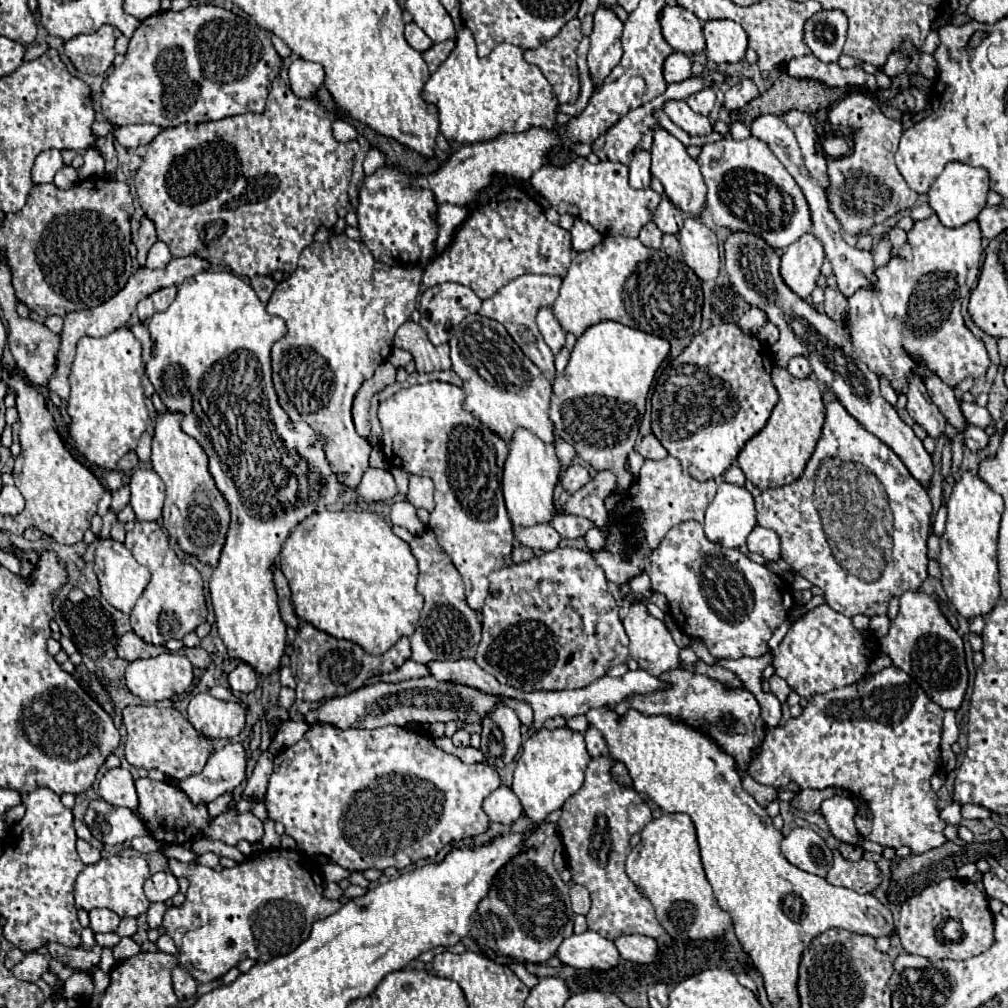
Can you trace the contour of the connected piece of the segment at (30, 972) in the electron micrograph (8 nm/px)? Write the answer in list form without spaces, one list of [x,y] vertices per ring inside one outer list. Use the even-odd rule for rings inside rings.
[[[28,952],[26,958],[12,968],[14,976],[26,982],[36,982],[46,970],[48,970],[48,960],[38,952]]]

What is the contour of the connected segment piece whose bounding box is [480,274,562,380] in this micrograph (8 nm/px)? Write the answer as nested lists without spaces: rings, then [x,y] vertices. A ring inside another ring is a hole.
[[[524,274],[524,276],[518,276],[518,278],[510,280],[506,286],[502,286],[492,298],[484,300],[482,308],[480,308],[480,316],[486,316],[486,318],[492,318],[492,320],[500,322],[508,330],[508,334],[514,338],[514,342],[522,348],[522,352],[542,370],[542,374],[548,380],[556,378],[554,354],[546,346],[540,330],[536,326],[536,314],[538,314],[538,308],[554,304],[554,300],[558,296],[558,290],[560,290],[560,284],[562,284],[562,280],[556,278],[556,276]]]

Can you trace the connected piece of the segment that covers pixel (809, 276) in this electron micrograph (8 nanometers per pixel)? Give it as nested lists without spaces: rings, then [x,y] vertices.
[[[814,234],[800,236],[782,254],[782,278],[802,298],[808,298],[816,288],[820,266],[824,262],[822,242]]]

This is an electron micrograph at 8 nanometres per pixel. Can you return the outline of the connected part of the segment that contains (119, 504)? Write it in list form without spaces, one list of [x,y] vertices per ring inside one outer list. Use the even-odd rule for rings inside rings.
[[[122,486],[120,490],[116,490],[112,494],[112,512],[118,514],[128,502],[130,502],[130,488],[128,486]]]

